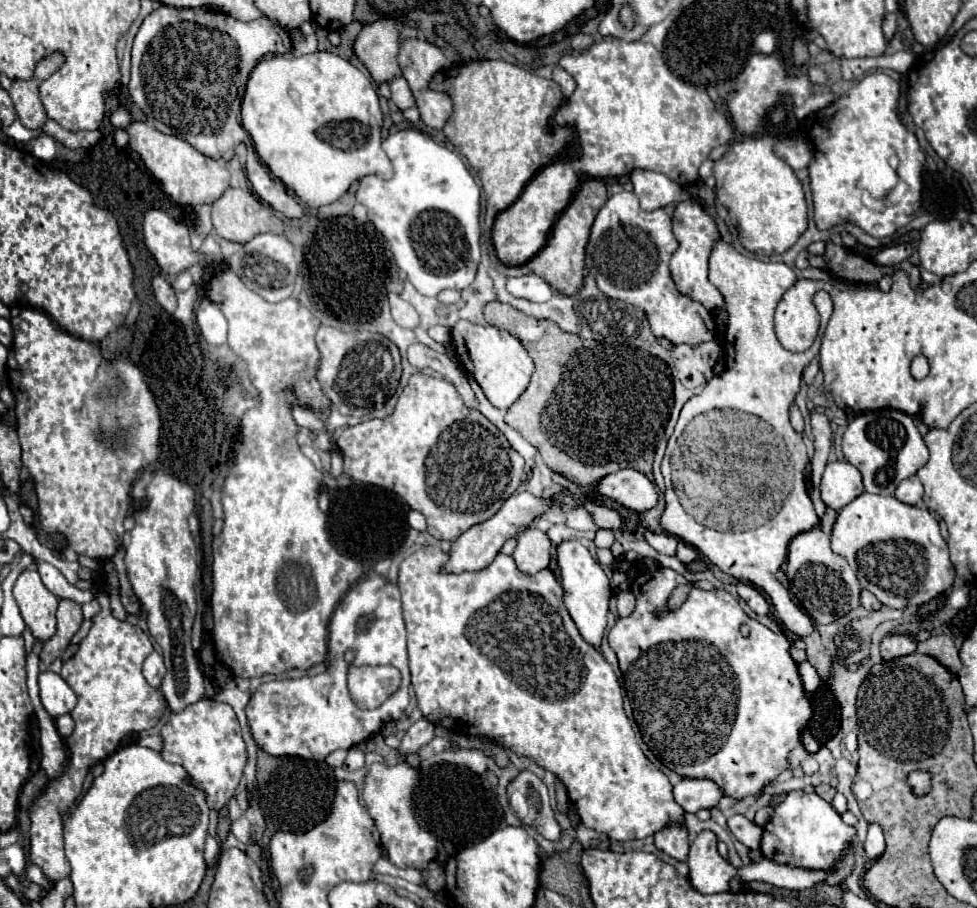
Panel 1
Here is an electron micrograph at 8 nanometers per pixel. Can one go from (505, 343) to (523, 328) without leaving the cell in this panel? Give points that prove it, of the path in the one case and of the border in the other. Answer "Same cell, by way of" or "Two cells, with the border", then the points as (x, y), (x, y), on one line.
Two cells, with the border (486, 323), (505, 329), (509, 334), (516, 336), (527, 349), (529, 356), (531, 356), (534, 362), (534, 372), (527, 389), (506, 411)

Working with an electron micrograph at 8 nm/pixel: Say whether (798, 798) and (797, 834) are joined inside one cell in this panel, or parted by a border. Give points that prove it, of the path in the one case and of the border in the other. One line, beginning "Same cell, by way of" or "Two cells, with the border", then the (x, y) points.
Same cell, by way of (788, 822), (799, 832)

